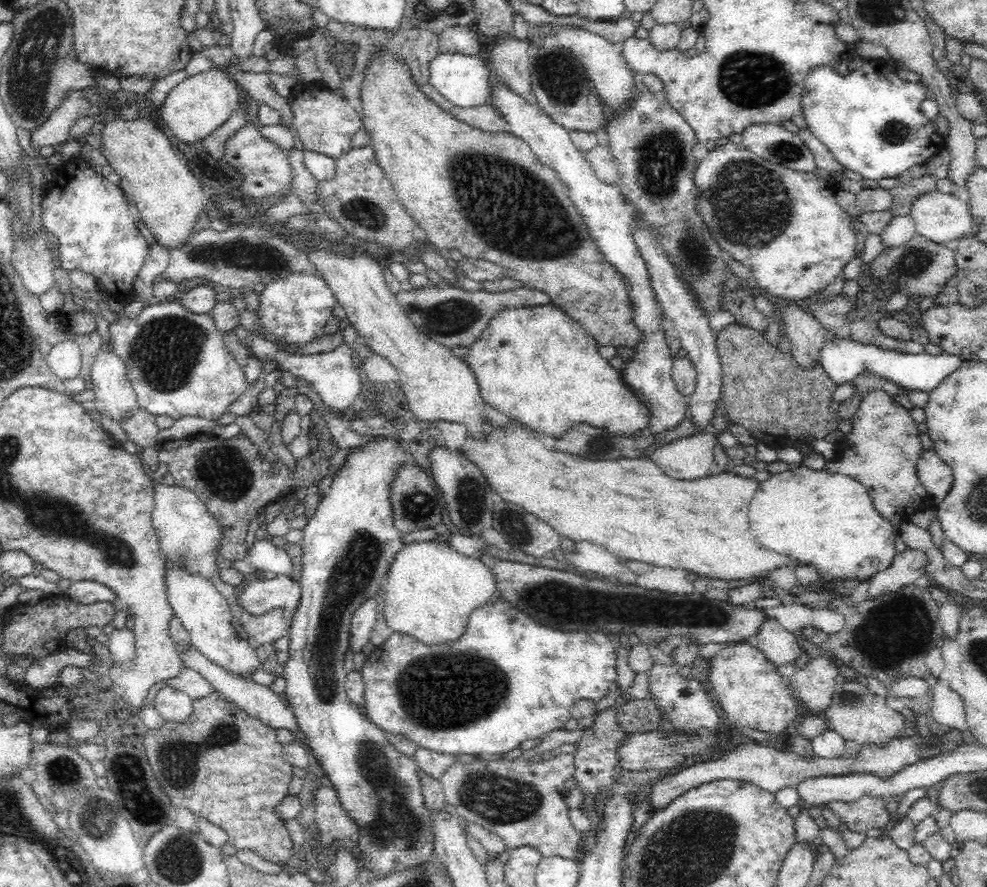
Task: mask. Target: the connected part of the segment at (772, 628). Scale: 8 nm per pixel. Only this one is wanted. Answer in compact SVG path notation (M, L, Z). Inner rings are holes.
M768 616L755 635L757 647L776 666L794 663L803 650L798 635L786 631L778 621Z

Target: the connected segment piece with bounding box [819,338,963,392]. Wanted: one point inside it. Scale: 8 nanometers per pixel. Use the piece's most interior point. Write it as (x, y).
(843, 361)

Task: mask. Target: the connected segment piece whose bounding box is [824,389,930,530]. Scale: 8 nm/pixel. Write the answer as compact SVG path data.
M879 389L864 393L859 407L854 413L852 424L854 430L848 434L848 442L858 458L840 458L838 461L827 461L825 471L853 477L870 495L870 500L879 513L891 525L899 528L911 520L915 512L924 510L930 498L926 489L917 477L917 460L921 456L917 424L908 414L909 409L894 402L892 396Z

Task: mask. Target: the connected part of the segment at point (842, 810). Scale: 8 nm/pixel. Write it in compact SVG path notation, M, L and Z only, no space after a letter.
M869 796L859 798L854 802L843 803L840 801L834 801L827 805L833 810L834 814L840 818L840 824L846 825L847 830L862 834L871 829L881 829L882 826L888 824L890 813L886 810L885 802L886 800L884 799Z

